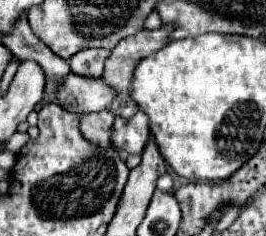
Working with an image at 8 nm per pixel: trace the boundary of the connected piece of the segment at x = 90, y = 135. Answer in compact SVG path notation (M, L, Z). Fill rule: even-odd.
M110 111L84 113L84 115L80 115L80 133L88 141L94 141L94 145L110 147L112 121L114 121L114 115Z

